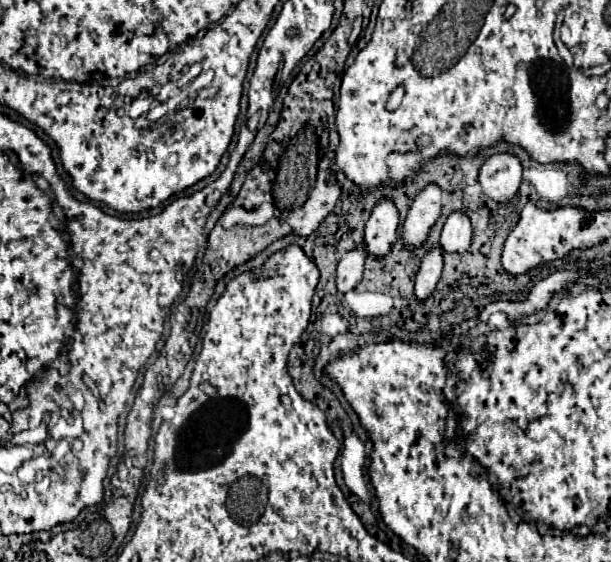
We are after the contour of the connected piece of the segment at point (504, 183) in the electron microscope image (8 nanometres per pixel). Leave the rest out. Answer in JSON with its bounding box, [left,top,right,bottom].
[479,155,523,203]

